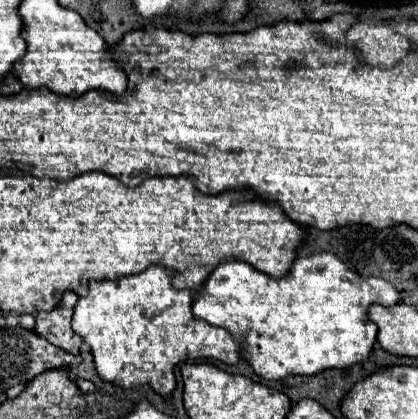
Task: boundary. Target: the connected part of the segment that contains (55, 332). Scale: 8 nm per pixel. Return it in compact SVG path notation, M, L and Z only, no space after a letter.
M64 292L60 304L52 312L36 314L36 328L34 328L36 334L40 334L48 342L52 342L54 346L70 354L78 354L80 344L82 344L82 338L70 328L72 310L76 306L76 300L78 296L74 292Z

